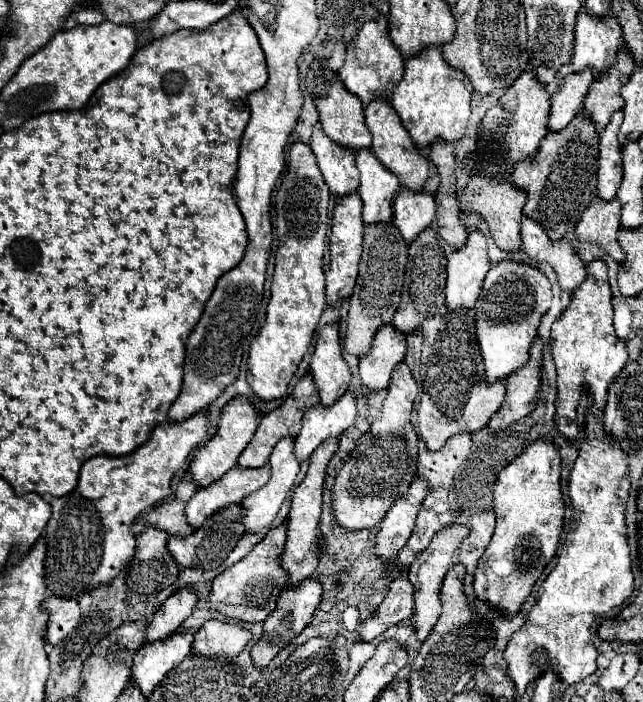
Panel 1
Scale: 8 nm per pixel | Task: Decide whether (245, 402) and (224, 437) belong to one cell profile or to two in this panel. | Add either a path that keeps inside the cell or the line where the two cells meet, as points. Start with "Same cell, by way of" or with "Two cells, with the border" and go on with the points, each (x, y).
Same cell, by way of (245, 419)

